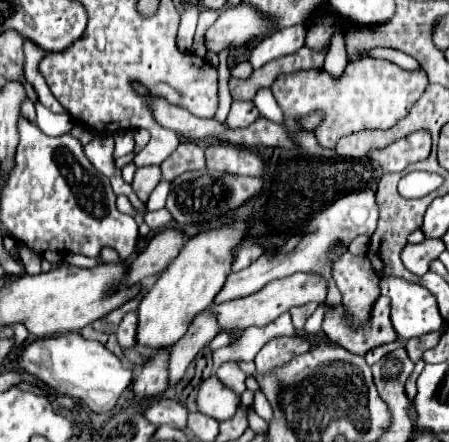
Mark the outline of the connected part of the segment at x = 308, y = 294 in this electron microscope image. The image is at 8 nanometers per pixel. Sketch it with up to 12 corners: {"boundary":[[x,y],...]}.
{"boundary":[[293,274],[259,292],[215,304],[223,330],[265,326],[307,302],[325,280]]}

